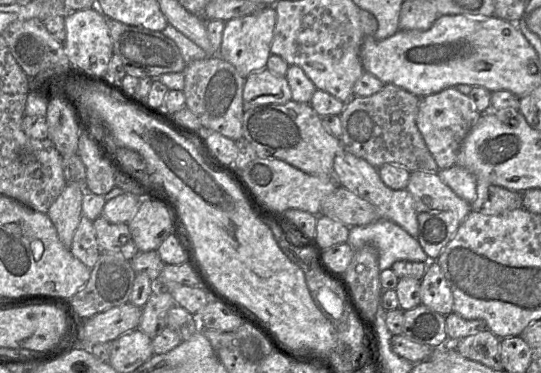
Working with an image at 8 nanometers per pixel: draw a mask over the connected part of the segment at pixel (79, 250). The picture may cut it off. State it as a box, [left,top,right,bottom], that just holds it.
[70,216,101,269]

